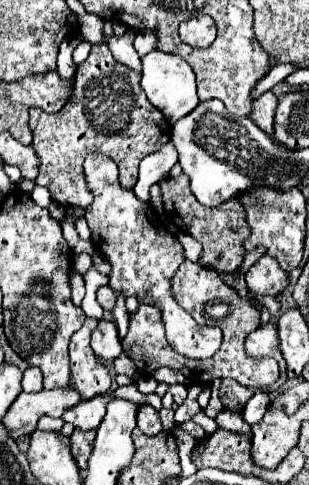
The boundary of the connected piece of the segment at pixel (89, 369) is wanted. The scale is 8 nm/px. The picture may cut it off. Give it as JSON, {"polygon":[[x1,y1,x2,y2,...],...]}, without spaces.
{"polygon":[[86,318,84,326,72,335,69,344,70,384,82,394,84,400,106,394,112,382,108,368,90,348,90,332,96,324,98,320]]}

